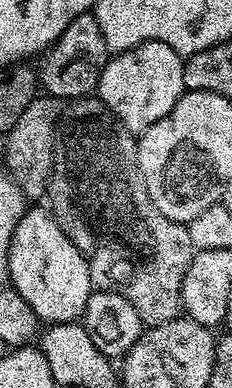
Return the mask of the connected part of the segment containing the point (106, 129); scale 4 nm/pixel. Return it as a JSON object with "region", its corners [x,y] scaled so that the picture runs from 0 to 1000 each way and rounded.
{"region":[[[431,253],[319,258],[267,286],[263,309],[246,317],[246,363],[228,369],[228,456],[211,472],[203,515],[216,515],[207,523],[220,528],[224,552],[267,588],[272,603],[353,649],[358,665],[384,680],[388,727],[405,745],[440,753],[491,753],[522,758],[530,768],[547,768],[565,778],[565,789],[582,789],[582,799],[599,804],[608,832],[625,840],[737,830],[784,812],[780,740],[789,737],[789,716],[806,706],[806,686],[823,686],[823,665],[841,647],[823,624],[823,603],[802,580],[685,552],[685,541],[659,518],[647,477],[634,472],[603,428],[591,425],[591,361],[578,343],[547,338],[504,312],[496,294],[478,294],[478,284]]]}

